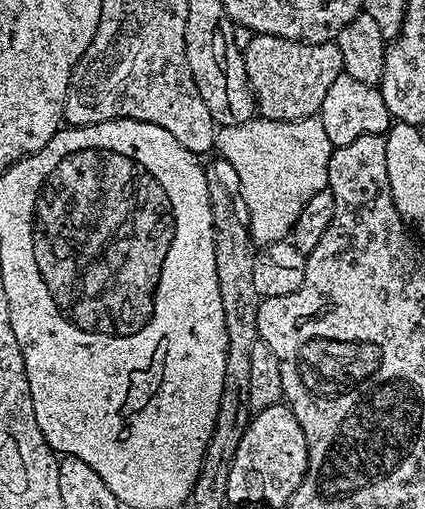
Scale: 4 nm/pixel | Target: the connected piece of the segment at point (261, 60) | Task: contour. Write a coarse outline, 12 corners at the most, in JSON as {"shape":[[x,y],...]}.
{"shape":[[251,34],[257,114],[317,116],[344,74],[337,42]]}

